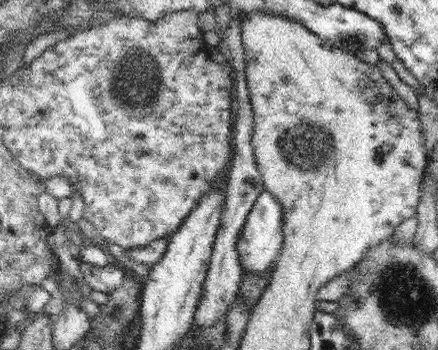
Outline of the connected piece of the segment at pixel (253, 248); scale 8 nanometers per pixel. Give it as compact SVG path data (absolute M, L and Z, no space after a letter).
M268 188L262 190L262 194L258 196L254 208L248 214L244 232L238 240L238 258L240 264L244 268L244 272L248 274L264 274L270 270L270 266L274 264L274 258L280 254L282 244L284 244L284 208L280 206L280 200L276 200Z

